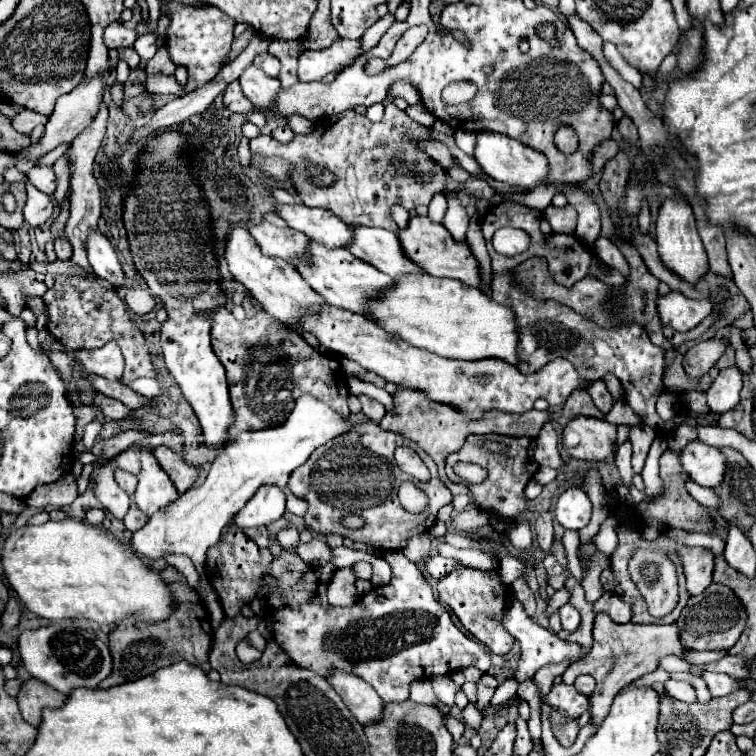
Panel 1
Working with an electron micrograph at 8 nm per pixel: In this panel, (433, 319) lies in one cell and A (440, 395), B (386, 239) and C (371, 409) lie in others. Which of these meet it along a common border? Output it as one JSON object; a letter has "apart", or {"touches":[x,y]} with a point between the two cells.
{"A":{"touches":[437,353]},"B":{"touches":[411,274]},"C":"apart"}

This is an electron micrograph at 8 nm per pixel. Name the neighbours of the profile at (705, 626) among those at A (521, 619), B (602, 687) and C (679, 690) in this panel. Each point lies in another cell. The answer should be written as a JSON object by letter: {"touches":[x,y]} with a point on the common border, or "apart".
{"A":"apart","B":{"touches":[680,638]},"C":"apart"}

